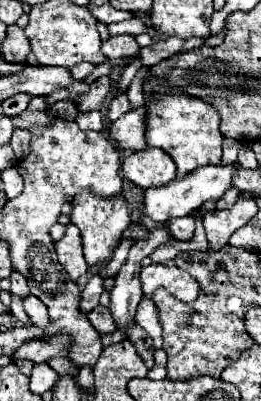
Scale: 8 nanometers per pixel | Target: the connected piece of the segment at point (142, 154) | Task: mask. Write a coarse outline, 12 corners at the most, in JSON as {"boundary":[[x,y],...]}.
{"boundary":[[163,149],[125,157],[123,173],[139,189],[175,179]]}

